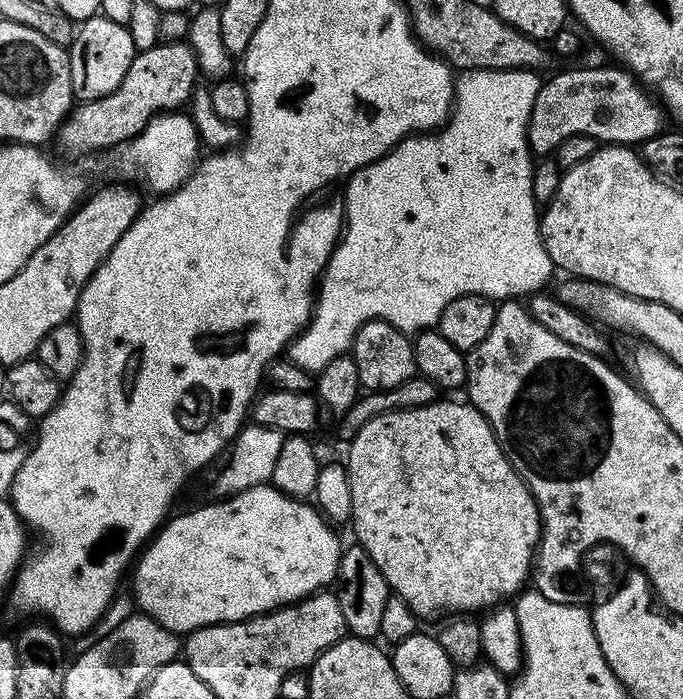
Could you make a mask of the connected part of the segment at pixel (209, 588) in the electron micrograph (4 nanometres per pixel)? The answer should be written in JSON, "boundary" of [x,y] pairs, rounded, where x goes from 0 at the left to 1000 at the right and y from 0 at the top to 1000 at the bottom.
{"boundary":[[[397,691],[379,692],[366,701],[354,701],[346,708],[338,708],[334,714],[306,720],[288,732],[275,732],[271,738],[253,737],[228,763],[221,777],[204,791],[198,803],[196,817],[192,820],[192,824],[195,823],[193,838],[190,838],[190,847],[198,854],[198,868],[209,880],[225,884],[225,890],[243,896],[243,901],[259,907],[274,907],[309,893],[343,893],[362,887],[365,881],[382,881],[385,876],[397,876],[401,870],[432,864],[436,858],[445,858],[454,851],[479,843],[493,828],[501,777],[498,778],[496,770],[492,768],[490,758],[493,757],[476,742],[466,725],[455,720],[451,722],[451,718],[444,714],[408,704],[398,697]]]}

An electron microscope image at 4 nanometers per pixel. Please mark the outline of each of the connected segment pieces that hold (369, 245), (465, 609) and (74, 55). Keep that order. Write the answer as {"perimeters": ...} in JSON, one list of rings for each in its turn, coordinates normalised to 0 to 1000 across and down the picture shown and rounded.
{"perimeters":[[[[748,97],[747,100],[688,100],[673,103],[665,114],[665,142],[662,157],[653,176],[643,186],[625,192],[605,192],[593,195],[578,212],[572,212],[562,223],[556,223],[546,235],[537,235],[515,247],[507,259],[501,285],[507,325],[499,336],[498,348],[486,361],[480,379],[466,402],[466,416],[457,442],[457,455],[451,468],[428,488],[425,494],[425,514],[442,529],[464,534],[489,512],[505,508],[515,496],[515,485],[521,474],[543,458],[564,458],[575,464],[583,474],[593,478],[608,478],[622,472],[633,472],[643,465],[647,443],[665,432],[665,426],[678,423],[713,423],[722,432],[736,432],[751,426],[772,426],[780,418],[804,411],[802,399],[811,391],[811,379],[805,363],[799,363],[799,352],[794,346],[791,333],[791,310],[788,293],[779,276],[779,242],[782,225],[773,212],[773,176],[776,157],[782,157],[782,140],[788,140],[788,129],[794,119],[792,110],[783,102],[772,97]]],[[[644,569],[637,578],[625,578],[616,584],[562,589],[558,595],[549,595],[542,604],[536,604],[536,609],[524,615],[524,621],[508,641],[507,668],[515,714],[512,754],[521,760],[520,777],[533,784],[536,793],[542,793],[542,798],[548,798],[548,810],[559,815],[559,827],[565,827],[570,843],[578,853],[589,856],[589,861],[594,861],[600,873],[606,873],[611,884],[644,880],[649,883],[652,878],[698,878],[697,876],[703,874],[707,877],[748,860],[775,834],[791,775],[791,731],[779,711],[779,702],[767,694],[767,685],[755,677],[753,667],[741,655],[717,604],[693,578],[672,578],[668,572]]],[[[145,20],[122,30],[110,41],[105,66],[98,70],[107,139],[117,146],[142,143],[173,129],[179,112],[184,112],[184,100],[190,100],[190,89],[196,89],[201,73],[186,34],[161,31],[161,26]]]]}

